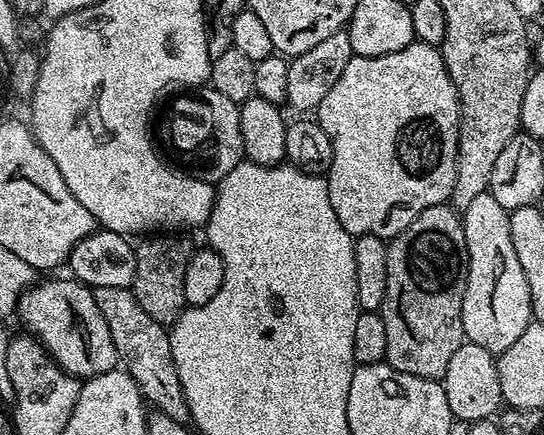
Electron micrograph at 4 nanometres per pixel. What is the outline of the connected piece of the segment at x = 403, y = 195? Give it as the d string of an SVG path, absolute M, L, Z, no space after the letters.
M414 41L410 45L406 45L406 49L398 49L398 53L386 53L382 57L353 55L350 65L346 65L342 77L338 77L337 83L330 88L330 93L326 93L322 105L318 108L318 122L322 125L322 129L326 129L326 133L330 137L330 145L334 149L334 157L326 178L330 205L334 205L334 213L338 213L338 221L342 221L342 229L346 229L346 233L350 233L354 237L373 235L390 241L395 235L402 233L402 229L406 229L406 225L410 225L410 221L414 221L414 217L418 217L418 213L422 213L422 209L430 209L430 205L448 203L451 200L456 176L456 158L458 157L460 98L454 81L444 64L444 58L433 44Z

